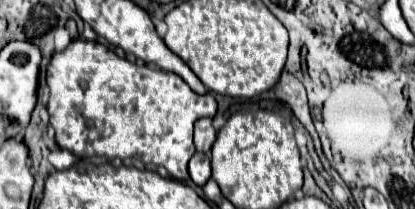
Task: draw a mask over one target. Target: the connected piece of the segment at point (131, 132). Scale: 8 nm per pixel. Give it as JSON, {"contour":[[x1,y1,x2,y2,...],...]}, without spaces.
{"contour":[[75,38,67,50,55,52,47,68,47,84,51,98,47,104,51,126,55,128,57,144,75,156,91,158,105,156,109,160,138,158,145,164,167,168,171,178,187,180,187,162,195,154,193,124,203,116,215,116,217,102,207,94,195,94,177,74,165,70,151,70,147,66,129,62,103,46,101,42,87,42]]}

